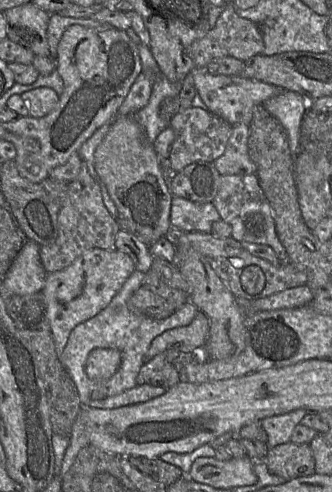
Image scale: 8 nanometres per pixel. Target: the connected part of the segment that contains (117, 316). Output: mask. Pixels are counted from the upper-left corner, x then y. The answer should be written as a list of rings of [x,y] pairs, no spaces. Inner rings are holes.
[[[135,270],[106,308],[73,328],[66,346],[59,356],[60,363],[76,385],[83,407],[93,408],[95,400],[91,399],[92,391],[104,392],[105,397],[110,397],[137,386],[137,376],[145,363],[145,355],[152,341],[167,330],[189,325],[199,311],[191,301],[188,301],[165,319],[155,320],[135,314],[128,308],[128,301],[133,293],[143,286],[145,276],[145,273]],[[95,348],[113,348],[121,353],[121,365],[107,381],[91,380],[85,372],[87,357]]]

